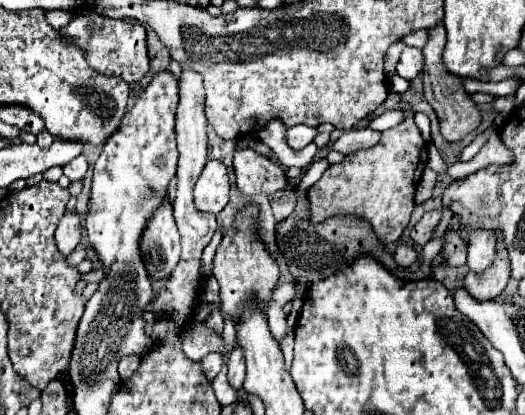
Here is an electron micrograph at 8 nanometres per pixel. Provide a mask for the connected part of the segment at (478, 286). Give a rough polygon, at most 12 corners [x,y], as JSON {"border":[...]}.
{"border":[[497,258],[483,276],[469,272],[463,288],[475,300],[495,300],[509,282],[509,260]]}

